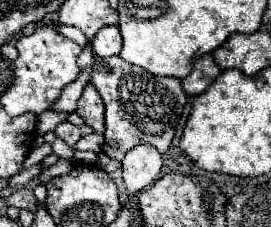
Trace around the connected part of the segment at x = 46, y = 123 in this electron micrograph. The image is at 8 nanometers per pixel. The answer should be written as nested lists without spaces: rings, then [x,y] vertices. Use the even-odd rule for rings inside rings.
[[[46,110],[37,116],[37,132],[43,136],[46,132],[54,131],[56,124],[64,122],[68,117],[68,113],[50,112]]]

